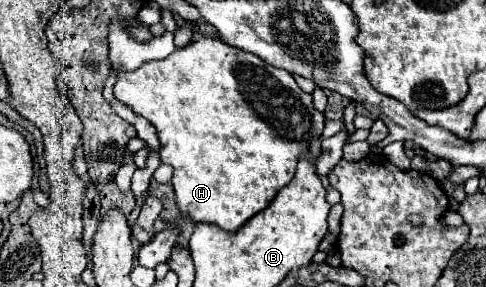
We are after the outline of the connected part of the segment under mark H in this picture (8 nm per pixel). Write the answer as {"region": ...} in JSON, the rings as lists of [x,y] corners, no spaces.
{"region":[[[204,37],[196,43],[186,45],[184,49],[174,51],[170,57],[166,57],[162,61],[148,61],[132,73],[120,73],[118,81],[114,85],[114,97],[118,101],[130,105],[138,115],[148,119],[156,127],[156,133],[158,133],[158,139],[160,139],[160,161],[174,167],[172,187],[174,187],[174,193],[176,193],[176,203],[178,203],[178,209],[180,209],[182,223],[188,223],[188,221],[190,223],[212,223],[212,225],[218,225],[220,229],[230,231],[230,233],[240,229],[256,213],[264,211],[270,205],[270,201],[276,197],[276,193],[292,181],[300,155],[310,153],[310,141],[314,137],[322,139],[322,131],[324,131],[324,123],[326,123],[324,113],[314,109],[312,95],[304,93],[288,71],[266,65],[258,55],[244,53],[242,49],[234,49],[234,47],[226,45],[224,41],[220,41],[218,37]]]}

